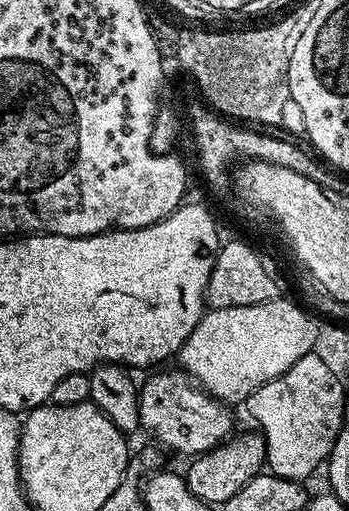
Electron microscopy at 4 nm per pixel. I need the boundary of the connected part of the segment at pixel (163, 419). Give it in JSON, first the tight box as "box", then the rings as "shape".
{"box":[138,370,233,456],"shape":[[[176,370],[152,372],[139,387],[138,416],[140,430],[148,433],[165,451],[195,456],[213,450],[233,433],[232,414],[225,403],[204,391],[187,374]]]}

